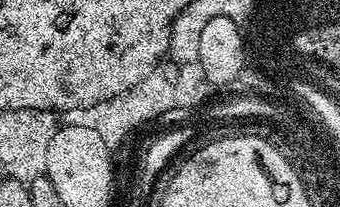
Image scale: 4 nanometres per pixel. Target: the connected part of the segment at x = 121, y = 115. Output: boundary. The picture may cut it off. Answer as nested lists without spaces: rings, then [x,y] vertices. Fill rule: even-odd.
[[[162,70],[152,71],[146,79],[140,80],[134,87],[110,100],[100,101],[96,105],[87,106],[84,109],[73,111],[73,123],[82,128],[91,128],[105,141],[111,150],[118,150],[142,124],[146,124],[156,118],[161,119],[165,114],[174,109],[186,107],[186,94],[182,92],[182,84],[179,76],[170,79],[162,73]]]

